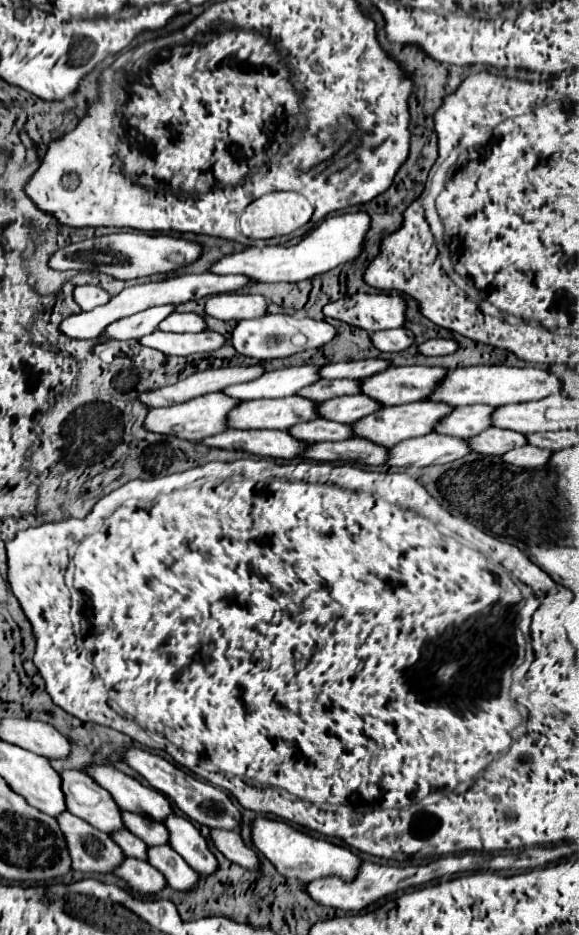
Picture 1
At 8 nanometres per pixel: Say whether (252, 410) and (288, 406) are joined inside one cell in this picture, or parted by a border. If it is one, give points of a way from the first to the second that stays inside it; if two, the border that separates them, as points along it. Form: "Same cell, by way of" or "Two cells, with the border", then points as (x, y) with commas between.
Same cell, by way of (270, 408)

